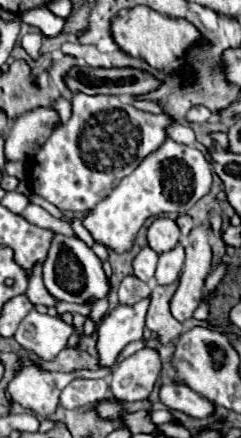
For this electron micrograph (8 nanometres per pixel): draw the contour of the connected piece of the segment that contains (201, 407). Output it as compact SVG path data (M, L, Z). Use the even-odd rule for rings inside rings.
M169 382L161 384L159 388L159 400L169 408L169 410L179 410L191 418L207 418L213 414L213 404L187 388L185 384L179 382Z

